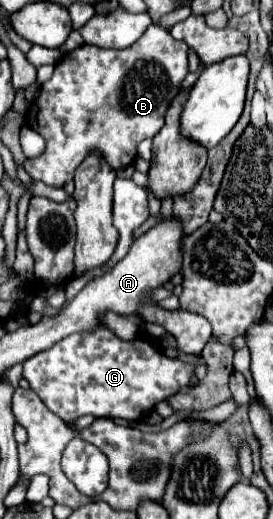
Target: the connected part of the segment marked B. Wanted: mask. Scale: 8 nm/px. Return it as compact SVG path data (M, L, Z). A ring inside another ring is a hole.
M151 25L143 37L127 49L99 49L93 45L81 45L69 51L57 65L53 77L41 85L39 97L33 101L25 115L29 127L33 127L45 139L45 151L23 163L25 171L33 181L43 181L51 187L63 187L73 181L75 169L81 161L97 151L117 171L131 165L137 157L137 145L143 139L153 139L163 127L163 117L177 95L187 75L187 45L175 41L169 31Z

